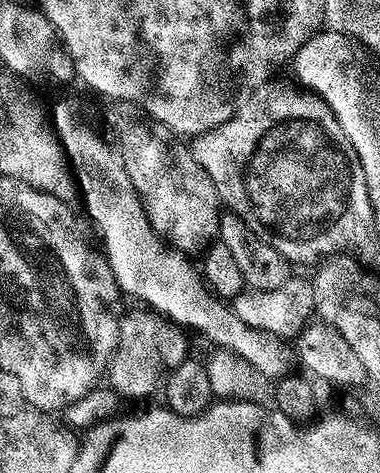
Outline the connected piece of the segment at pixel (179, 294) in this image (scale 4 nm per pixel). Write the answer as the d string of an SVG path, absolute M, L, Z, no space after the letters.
M57 102L49 117L120 294L124 298L136 297L139 300L136 302L184 331L200 333L211 347L241 355L241 359L253 363L261 375L278 379L290 374L293 353L288 342L277 335L245 327L245 323L237 319L234 308L207 288L200 270L191 266L192 258L172 249L155 234L118 152L79 118L78 111L69 102Z

